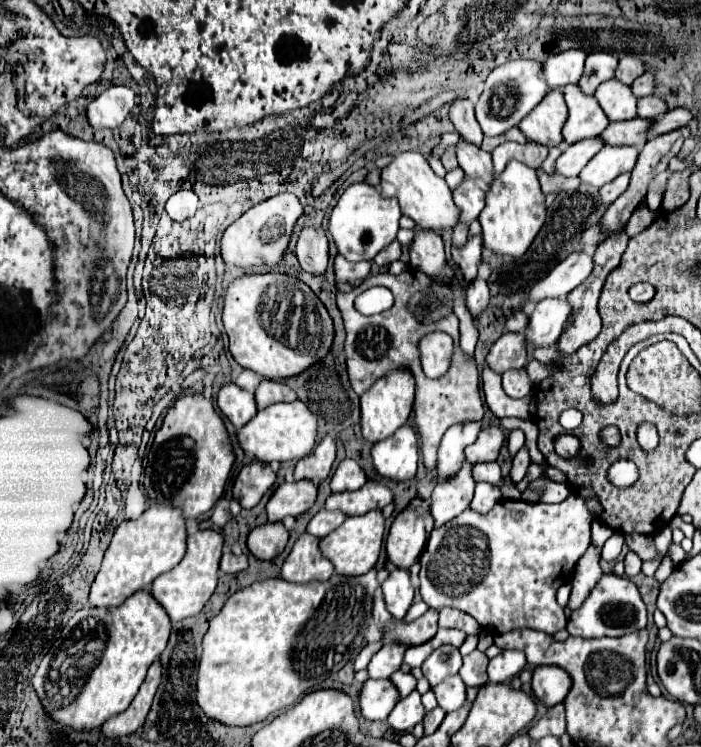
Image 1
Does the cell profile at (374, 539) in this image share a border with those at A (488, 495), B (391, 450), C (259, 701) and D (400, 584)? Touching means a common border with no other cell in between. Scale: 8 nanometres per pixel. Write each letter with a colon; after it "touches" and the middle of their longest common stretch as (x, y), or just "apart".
A: apart
B: apart
C: touches (349, 574)
D: apart

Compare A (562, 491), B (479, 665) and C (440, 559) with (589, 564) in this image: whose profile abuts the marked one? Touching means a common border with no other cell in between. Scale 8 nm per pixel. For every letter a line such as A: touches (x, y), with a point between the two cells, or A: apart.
A: apart
B: apart
C: touches (577, 560)

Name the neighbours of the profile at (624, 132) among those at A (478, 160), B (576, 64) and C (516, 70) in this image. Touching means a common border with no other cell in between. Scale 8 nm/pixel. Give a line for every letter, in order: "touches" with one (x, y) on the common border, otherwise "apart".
A: apart
B: apart
C: apart

